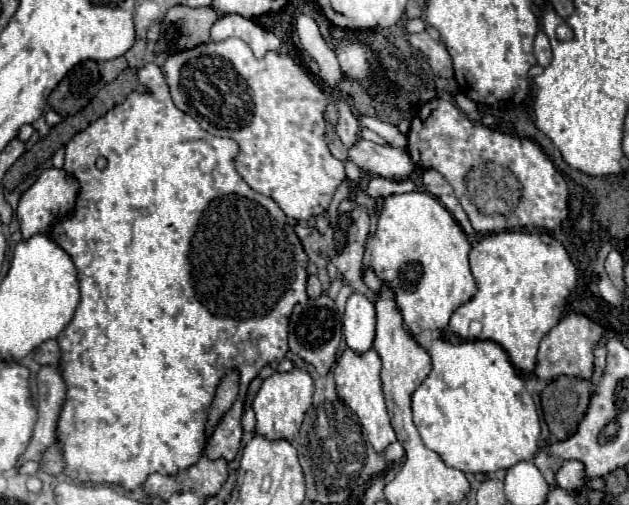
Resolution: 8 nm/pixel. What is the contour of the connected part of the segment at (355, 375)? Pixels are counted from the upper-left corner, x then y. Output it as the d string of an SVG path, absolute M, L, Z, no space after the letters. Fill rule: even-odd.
M346 349L334 367L338 395L358 415L358 419L370 439L370 445L378 453L382 453L390 443L396 441L396 435L394 435L394 429L390 425L390 417L386 411L386 403L384 403L384 393L382 393L382 383L380 383L380 367L382 367L382 361L374 349L370 349L364 355L356 355L354 351Z

